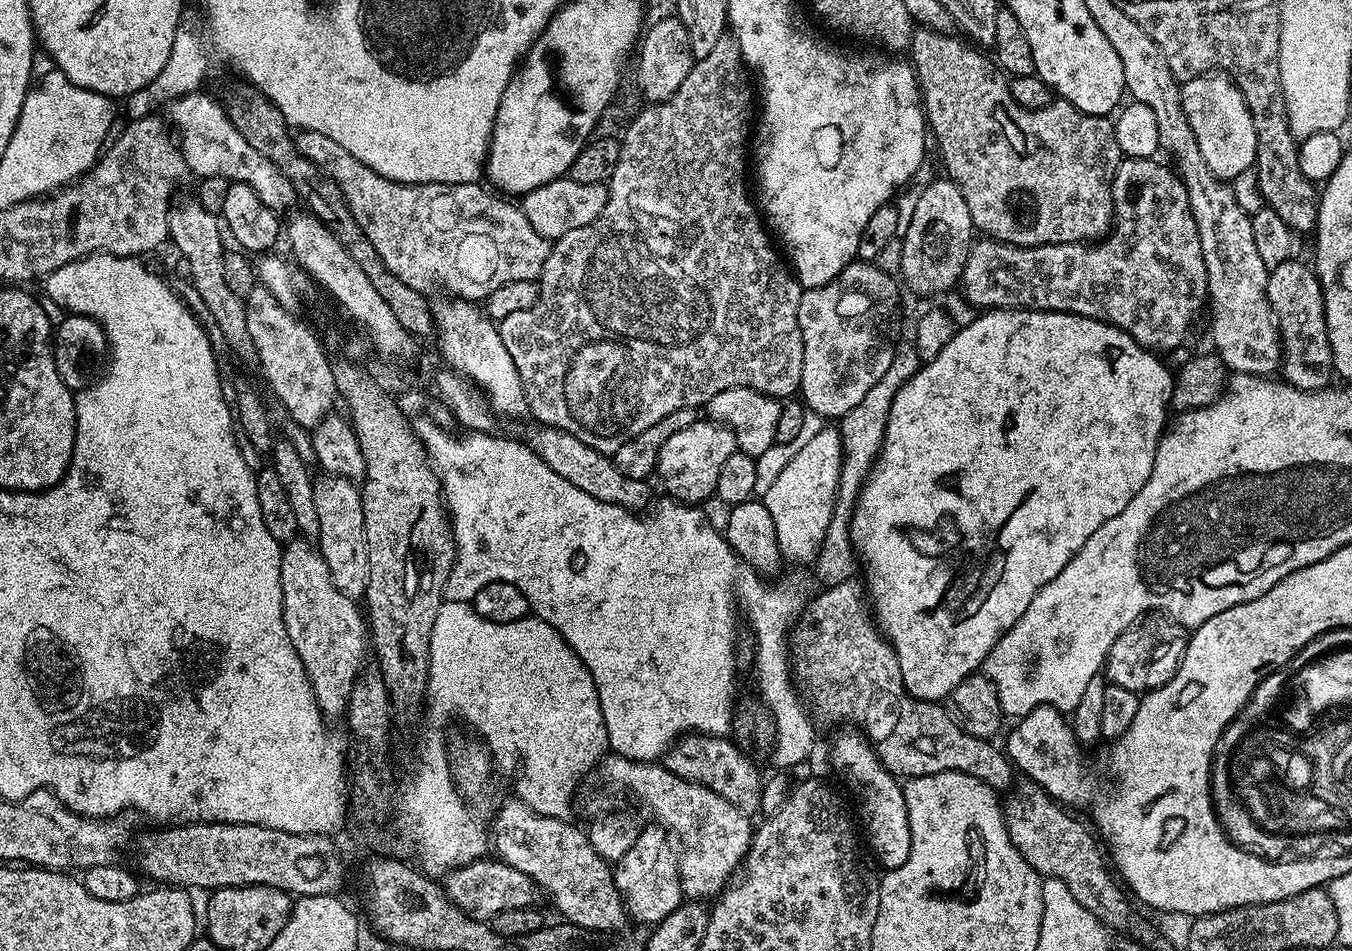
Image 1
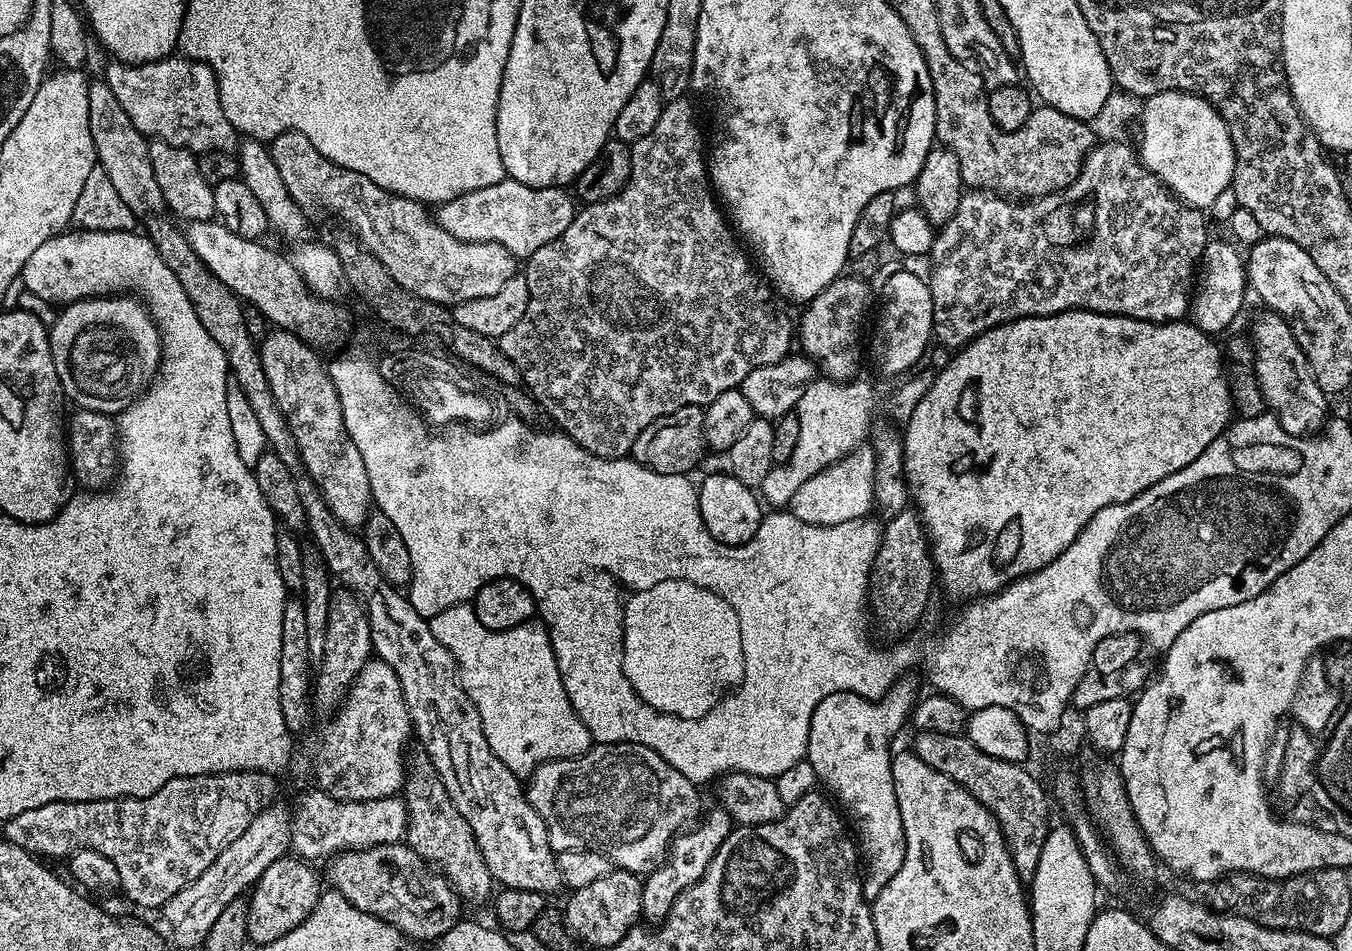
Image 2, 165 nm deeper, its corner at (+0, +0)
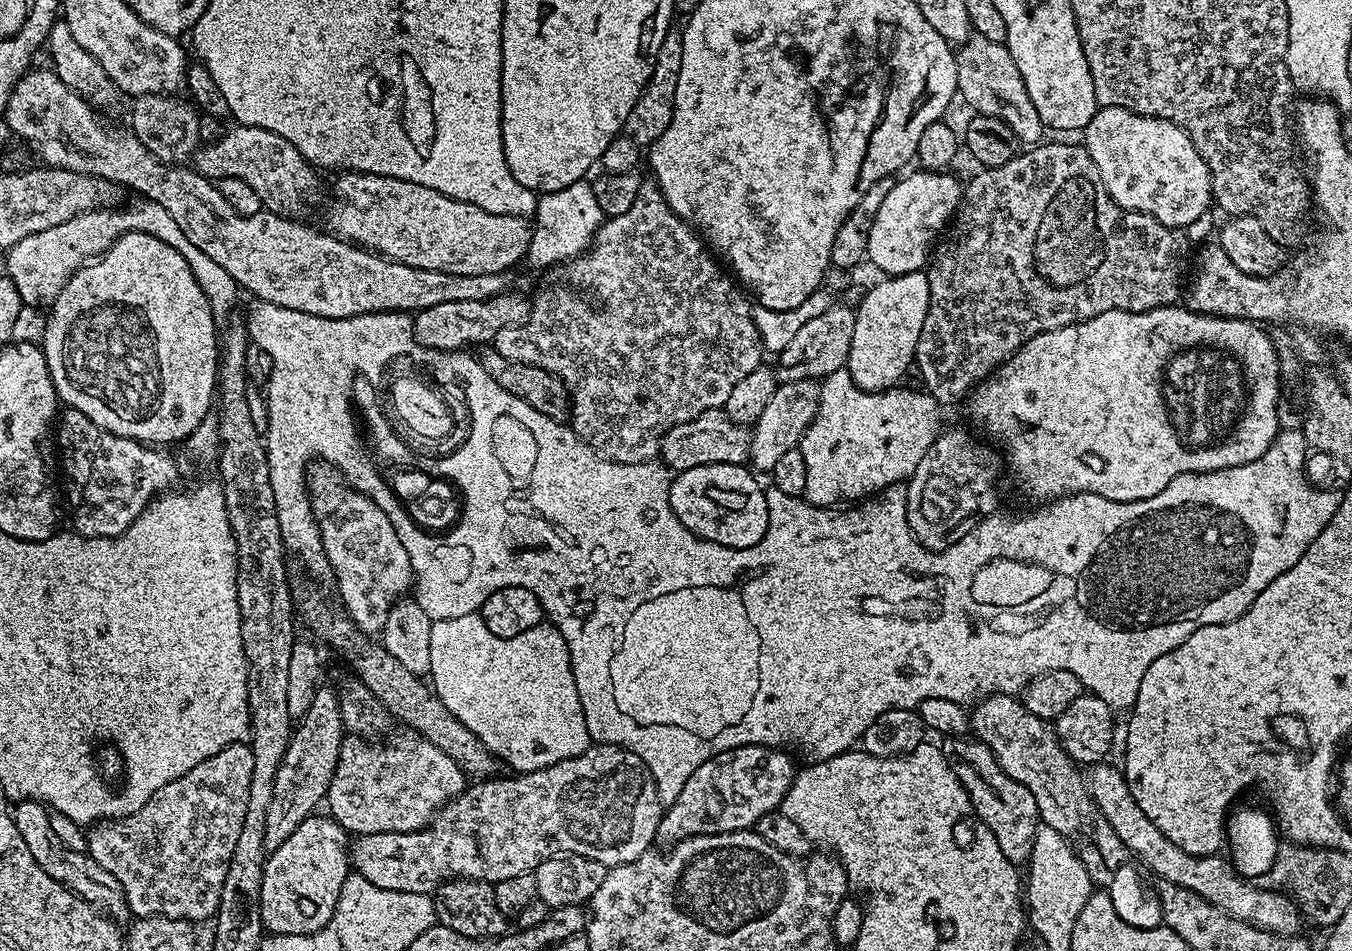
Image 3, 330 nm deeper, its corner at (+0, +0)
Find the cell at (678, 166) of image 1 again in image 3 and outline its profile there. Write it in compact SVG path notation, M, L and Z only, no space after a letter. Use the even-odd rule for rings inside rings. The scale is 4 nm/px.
M641 183L638 198L634 198L630 210L626 210L626 214L618 214L605 219L600 229L596 231L596 238L588 251L580 253L567 267L569 267L569 278L578 287L589 288L600 299L600 305L597 308L591 308L582 297L575 296L568 288L548 288L545 292L534 296L532 312L526 323L498 330L494 346L498 354L502 354L502 358L510 358L510 362L522 362L530 366L538 366L542 370L550 370L550 374L557 376L567 386L570 401L570 426L582 442L589 444L604 459L616 460L620 464L640 464L644 460L653 459L660 451L660 439L675 424L693 420L698 413L711 408L723 408L726 398L730 398L730 390L734 390L734 386L738 386L738 382L742 382L742 378L750 374L750 370L761 367L762 345L759 330L752 317L753 305L749 297L742 291L741 285L725 271L721 261L709 251L705 241L697 236L695 228L686 223L681 216L674 214L674 210L664 200L663 194L655 183Z

